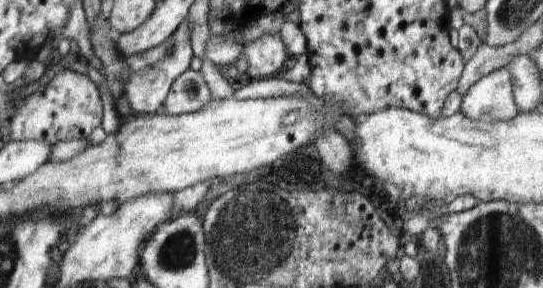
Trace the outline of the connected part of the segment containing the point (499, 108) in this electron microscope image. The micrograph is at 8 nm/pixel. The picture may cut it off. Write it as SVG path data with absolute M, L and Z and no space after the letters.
M505 67L494 70L461 95L459 111L468 119L483 122L514 119L518 109L511 89L510 72Z

